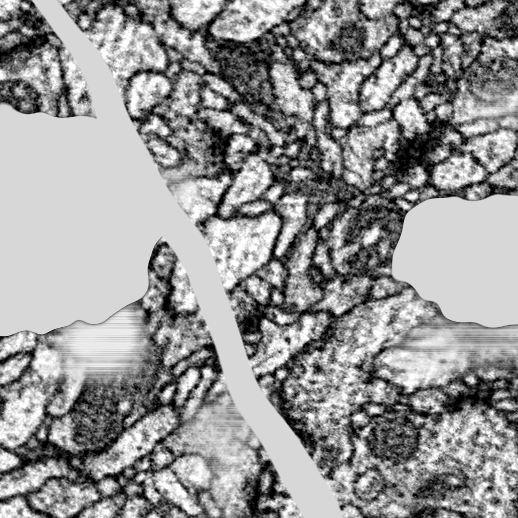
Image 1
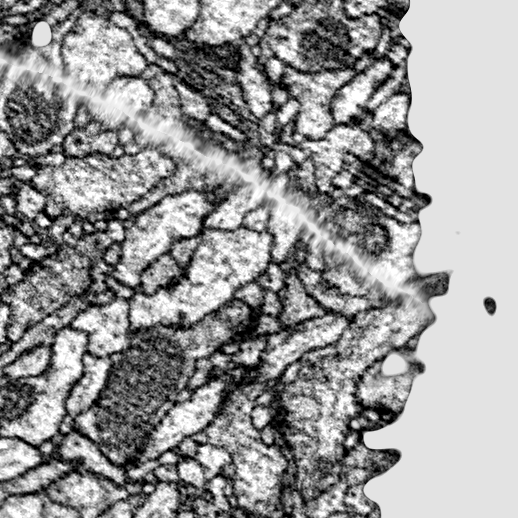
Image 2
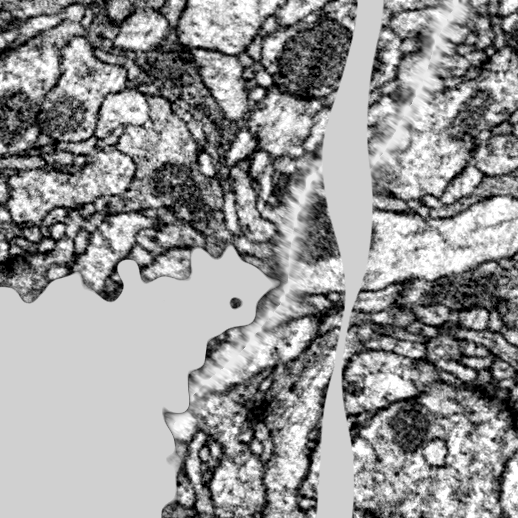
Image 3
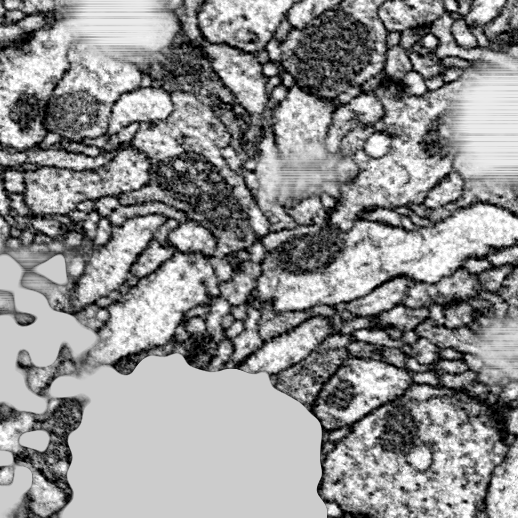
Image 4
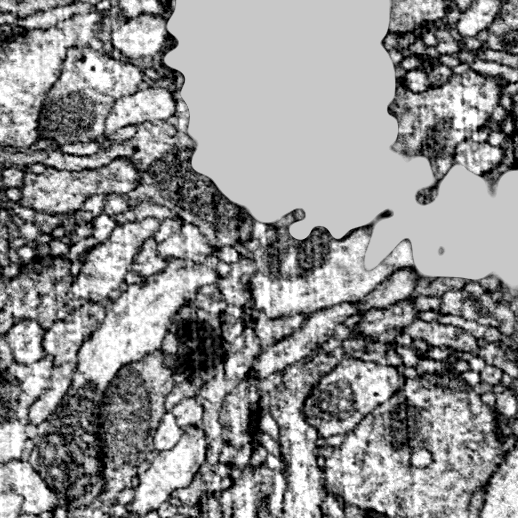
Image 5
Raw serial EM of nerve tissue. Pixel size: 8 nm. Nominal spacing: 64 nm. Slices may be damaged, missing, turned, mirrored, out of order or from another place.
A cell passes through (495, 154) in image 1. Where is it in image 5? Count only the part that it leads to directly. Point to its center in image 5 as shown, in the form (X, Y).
(472, 159)

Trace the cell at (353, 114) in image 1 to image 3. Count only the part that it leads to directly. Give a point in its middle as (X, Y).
(281, 123)

